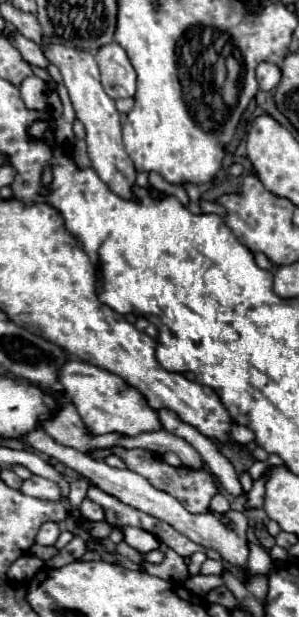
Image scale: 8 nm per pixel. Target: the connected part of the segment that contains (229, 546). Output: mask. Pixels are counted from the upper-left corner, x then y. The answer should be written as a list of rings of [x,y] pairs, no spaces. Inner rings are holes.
[[[37,427],[37,429],[29,431],[29,433],[25,433],[25,435],[21,437],[21,441],[27,443],[31,449],[41,451],[41,453],[45,453],[45,455],[49,455],[49,457],[61,461],[61,463],[65,463],[67,467],[75,469],[79,475],[83,475],[85,479],[89,479],[95,487],[99,487],[101,491],[105,491],[105,493],[117,497],[121,503],[125,503],[125,505],[129,505],[129,507],[133,507],[133,509],[139,509],[139,511],[147,513],[147,515],[153,515],[153,517],[157,517],[157,519],[169,523],[169,525],[175,527],[179,533],[187,535],[191,541],[195,541],[195,543],[199,543],[199,545],[203,545],[203,547],[207,547],[207,549],[219,551],[221,557],[223,557],[227,563],[239,565],[239,567],[245,567],[245,565],[247,565],[249,549],[247,549],[247,537],[245,537],[245,529],[247,529],[245,523],[227,525],[221,517],[213,515],[211,511],[201,513],[201,515],[193,515],[193,513],[189,513],[187,509],[183,509],[183,505],[181,505],[175,497],[171,497],[171,495],[165,493],[165,491],[155,489],[155,487],[153,487],[145,477],[141,477],[139,473],[133,473],[133,471],[129,471],[129,469],[121,471],[121,469],[109,467],[103,459],[97,461],[97,459],[93,459],[91,455],[81,453],[81,451],[77,451],[77,449],[73,449],[73,447],[59,445],[59,443],[53,441],[41,427]]]

